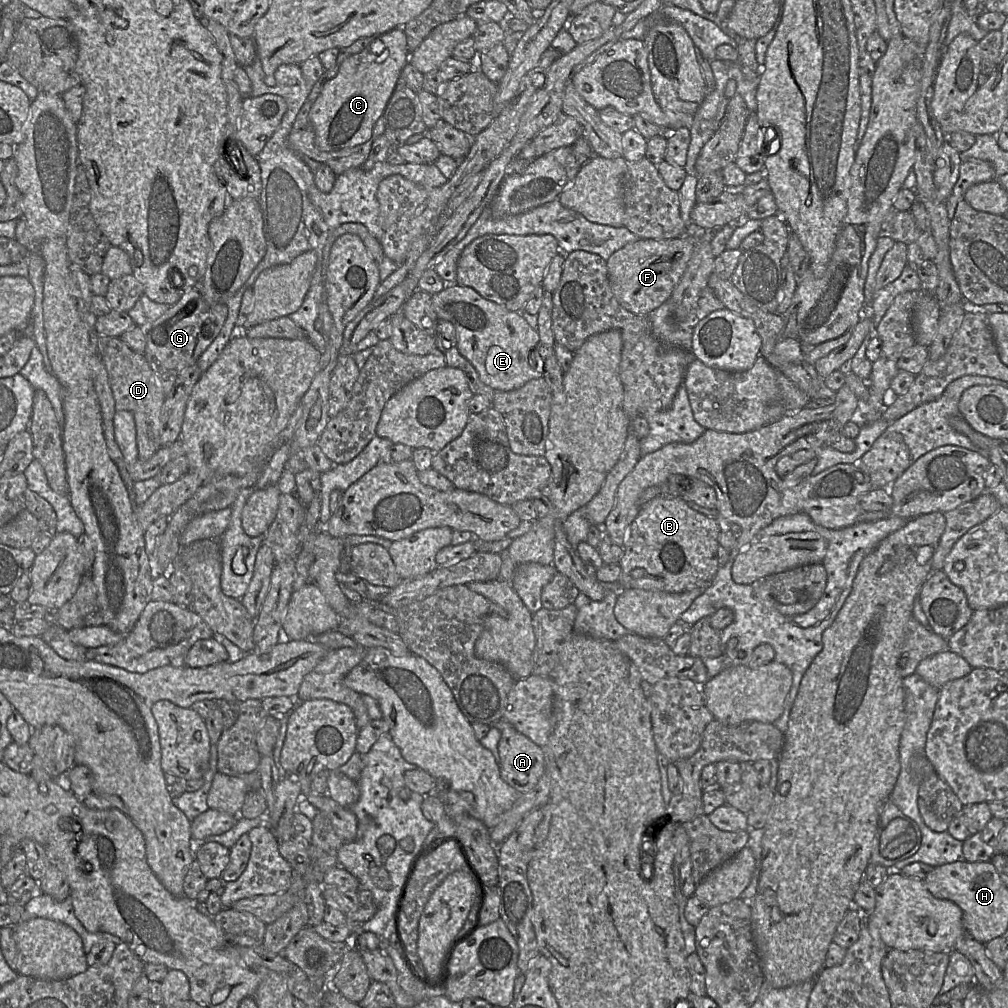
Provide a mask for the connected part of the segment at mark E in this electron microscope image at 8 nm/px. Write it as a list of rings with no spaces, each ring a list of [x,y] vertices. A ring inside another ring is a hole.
[[[457,282],[446,283],[441,292],[432,295],[432,304],[439,320],[453,324],[459,353],[473,365],[480,380],[493,390],[512,391],[529,380],[543,377],[545,360],[536,350],[539,333],[516,311],[509,311],[502,305],[486,300],[473,288],[460,286]]]

